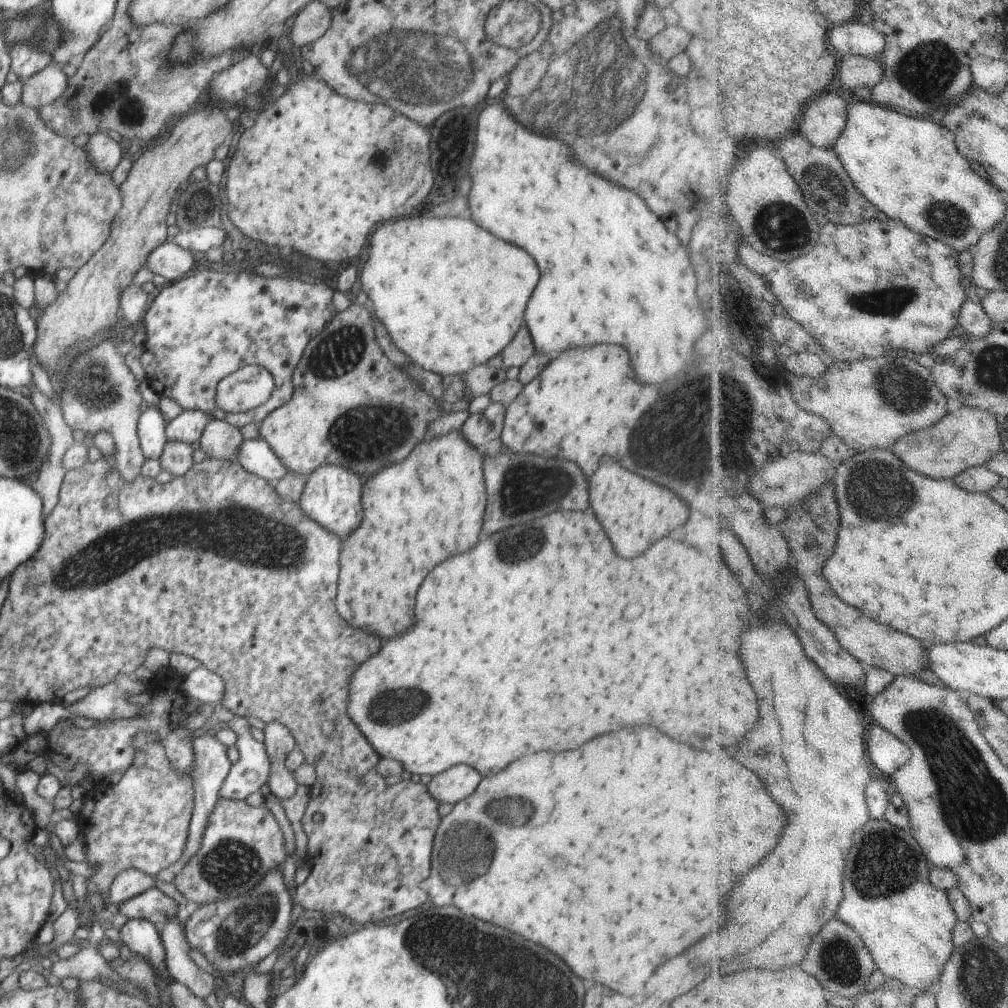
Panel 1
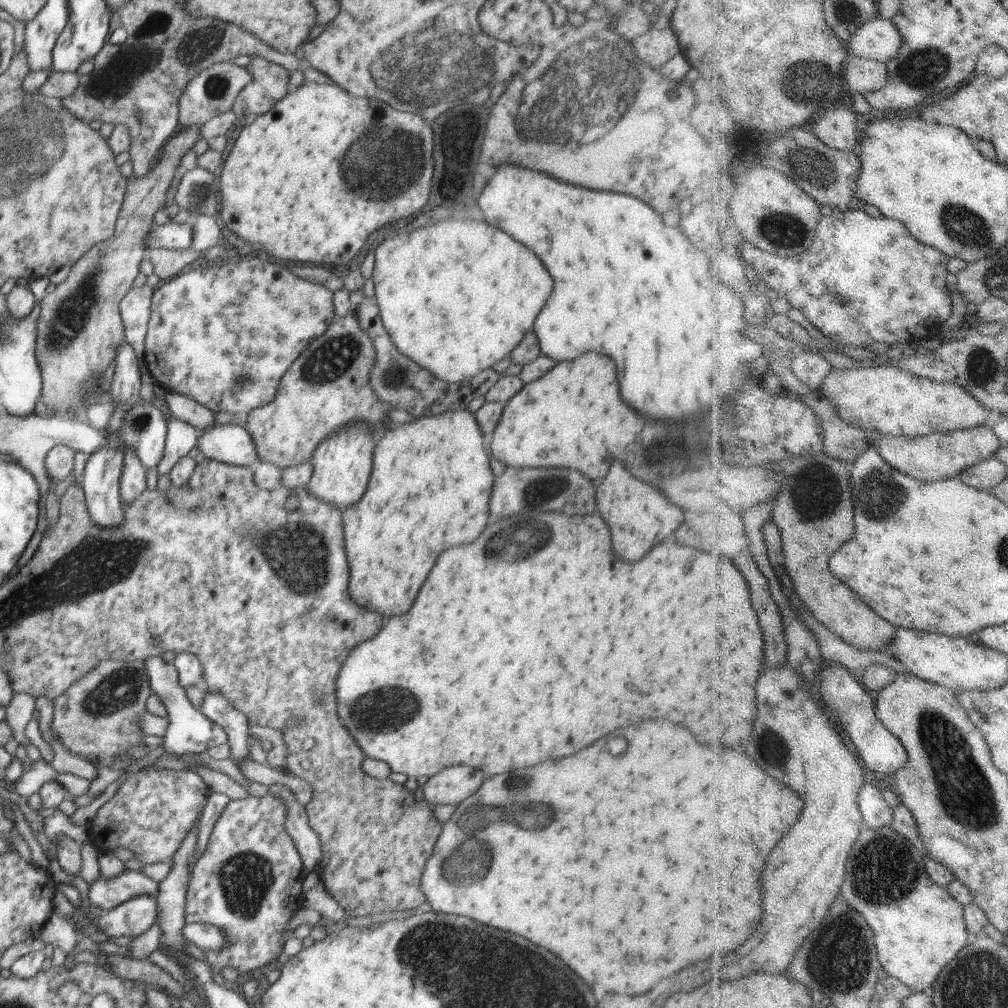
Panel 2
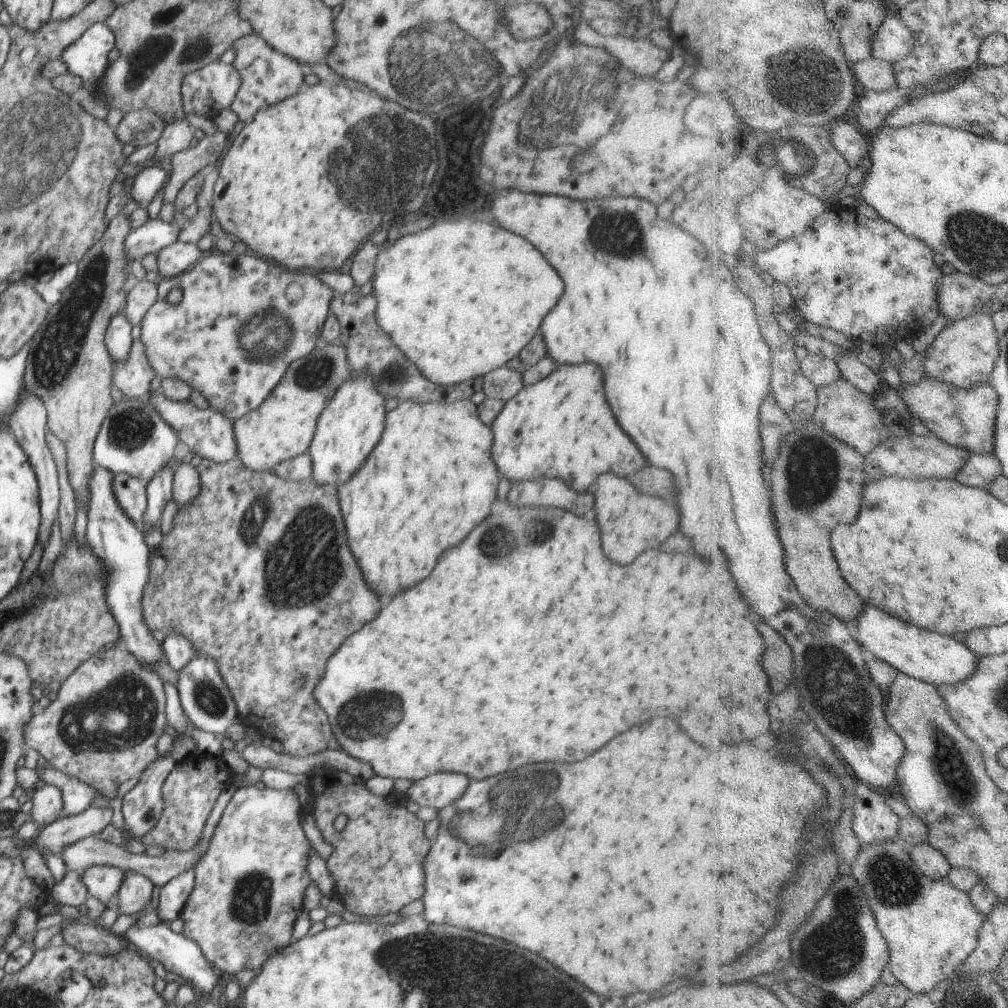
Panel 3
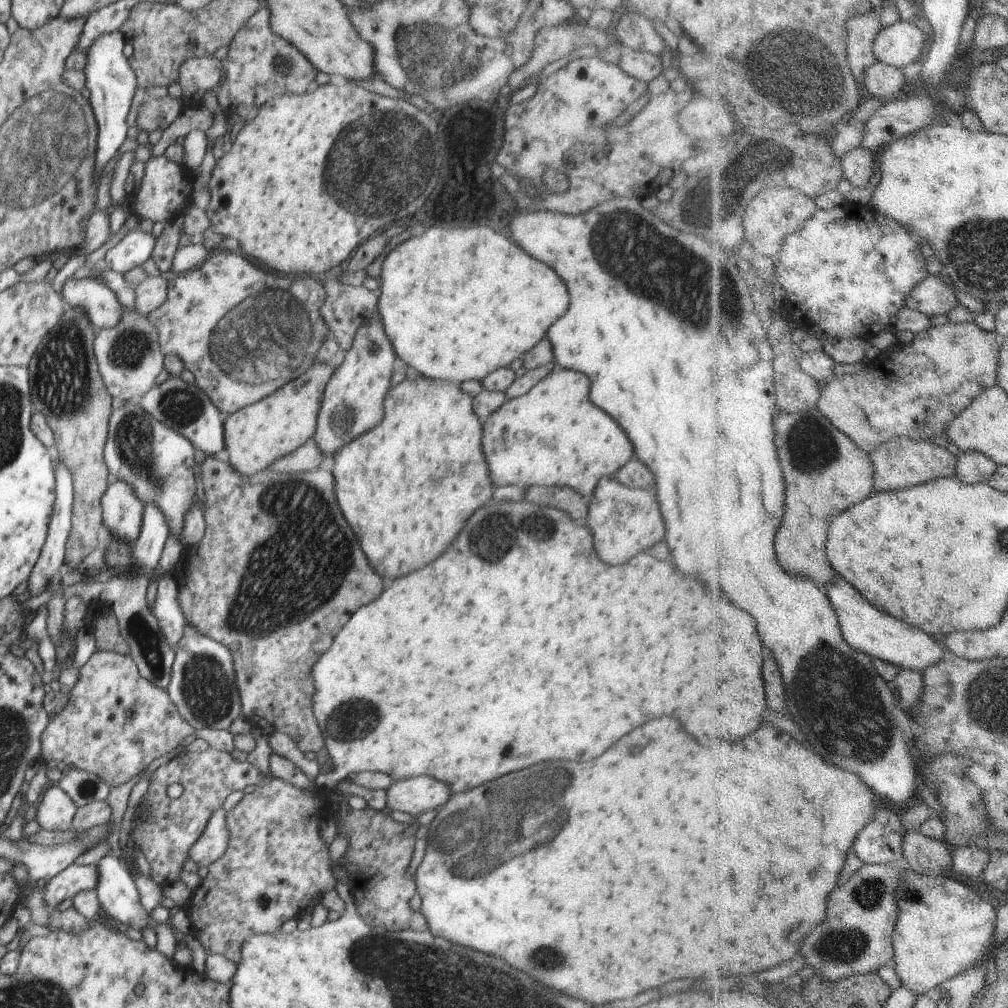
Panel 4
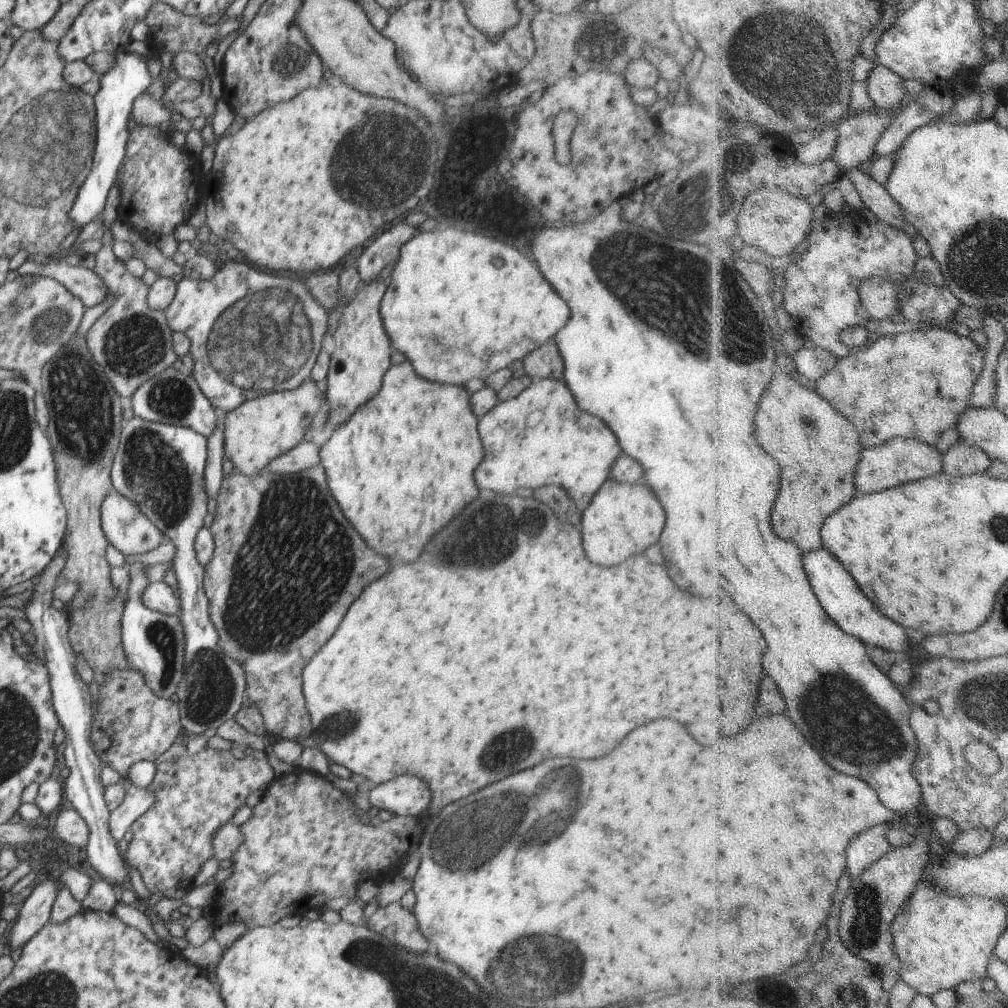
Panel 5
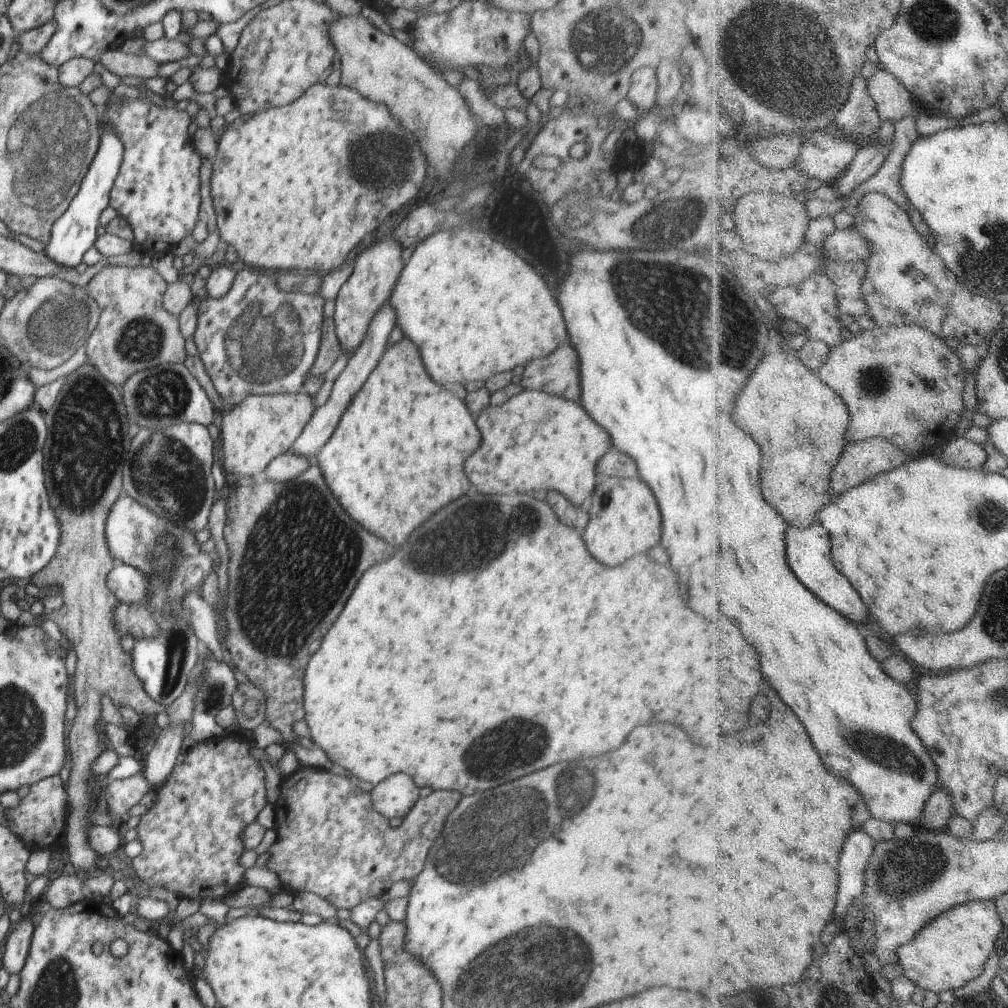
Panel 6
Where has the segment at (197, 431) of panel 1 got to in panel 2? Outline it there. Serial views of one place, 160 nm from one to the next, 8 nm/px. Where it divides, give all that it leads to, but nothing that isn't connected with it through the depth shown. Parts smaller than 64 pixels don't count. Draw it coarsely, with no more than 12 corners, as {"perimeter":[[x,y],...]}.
{"perimeter":[[173,416],[167,422],[158,476],[198,442],[196,428]]}

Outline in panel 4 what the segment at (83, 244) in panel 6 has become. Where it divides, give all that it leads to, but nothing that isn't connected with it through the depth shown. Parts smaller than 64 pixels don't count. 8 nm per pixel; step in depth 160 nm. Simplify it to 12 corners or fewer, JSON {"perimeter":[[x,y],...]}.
{"perimeter":[[120,31],[84,52],[97,172],[119,151],[137,78]]}

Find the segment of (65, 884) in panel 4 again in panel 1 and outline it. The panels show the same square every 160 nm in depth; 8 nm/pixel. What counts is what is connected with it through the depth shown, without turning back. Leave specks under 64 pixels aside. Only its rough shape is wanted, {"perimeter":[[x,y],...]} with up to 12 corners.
{"perimeter":[[157,887],[123,905],[129,919],[152,924],[176,917],[178,903]]}

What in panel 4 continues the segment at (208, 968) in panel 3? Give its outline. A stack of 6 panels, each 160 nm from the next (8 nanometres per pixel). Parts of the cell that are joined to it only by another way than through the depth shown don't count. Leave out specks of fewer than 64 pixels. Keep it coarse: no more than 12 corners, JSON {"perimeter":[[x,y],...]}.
{"perimeter":[[120,858],[97,867],[100,910],[141,932],[158,923]]}

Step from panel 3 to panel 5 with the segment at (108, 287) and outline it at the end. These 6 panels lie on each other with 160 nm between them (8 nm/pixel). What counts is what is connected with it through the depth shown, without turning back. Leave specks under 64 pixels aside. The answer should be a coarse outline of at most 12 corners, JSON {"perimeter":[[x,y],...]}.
{"perimeter":[[84,335],[42,367],[67,512],[68,638],[93,671],[129,662],[101,504],[122,408]]}

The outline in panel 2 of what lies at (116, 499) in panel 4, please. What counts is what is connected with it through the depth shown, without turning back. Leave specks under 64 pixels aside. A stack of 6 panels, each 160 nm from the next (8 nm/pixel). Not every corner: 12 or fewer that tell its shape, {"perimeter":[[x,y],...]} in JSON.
{"perimeter":[[137,452],[123,454],[119,482],[122,503],[147,489],[145,466]]}

